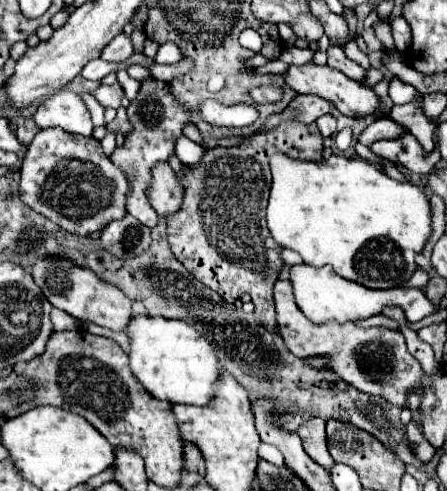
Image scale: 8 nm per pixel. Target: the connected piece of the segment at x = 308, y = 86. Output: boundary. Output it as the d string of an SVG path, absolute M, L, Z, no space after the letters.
M307 63L303 67L295 67L291 65L287 73L283 73L283 79L287 81L287 85L291 85L291 89L295 93L309 93L309 95L317 95L317 97L323 97L327 99L331 105L335 105L343 115L347 117L369 117L369 115L377 115L379 113L379 97L375 95L373 89L349 79L347 75L343 75L341 71L337 69L331 69L329 65L325 67L319 67L315 63Z

